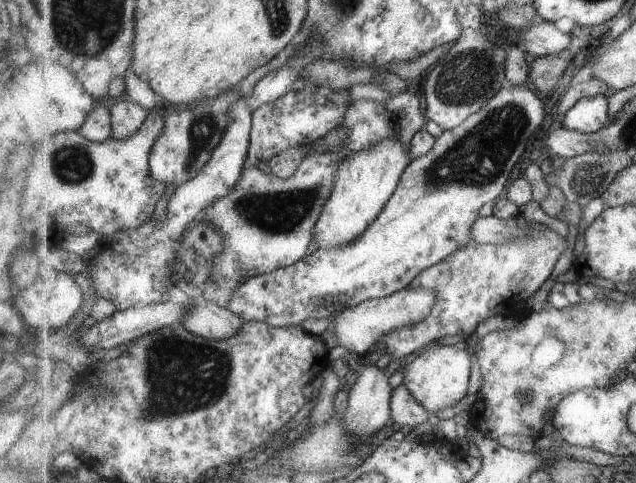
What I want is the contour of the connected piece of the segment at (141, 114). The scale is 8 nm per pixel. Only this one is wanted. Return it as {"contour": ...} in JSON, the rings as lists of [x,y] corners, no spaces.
{"contour":[[[123,95],[116,100],[116,104],[111,107],[113,117],[113,135],[116,140],[126,140],[134,136],[146,122],[149,110],[146,110]]]}

